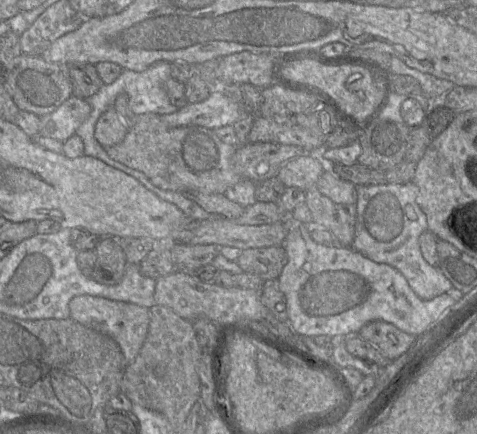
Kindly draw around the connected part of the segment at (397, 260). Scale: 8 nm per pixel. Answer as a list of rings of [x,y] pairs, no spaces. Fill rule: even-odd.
[[[412,183],[356,186],[355,234],[351,248],[377,263],[397,269],[415,294],[429,300],[453,288],[440,271],[423,258],[420,235],[427,231],[427,218],[417,204],[418,187]]]

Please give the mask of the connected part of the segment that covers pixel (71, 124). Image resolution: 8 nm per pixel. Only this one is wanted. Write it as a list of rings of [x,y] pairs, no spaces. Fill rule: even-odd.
[[[70,96],[56,110],[41,117],[39,134],[64,142],[72,135],[91,113],[87,99]]]

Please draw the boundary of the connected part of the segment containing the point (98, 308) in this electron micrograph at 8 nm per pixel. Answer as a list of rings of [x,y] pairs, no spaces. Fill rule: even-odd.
[[[78,295],[69,302],[70,318],[113,338],[130,364],[138,355],[147,337],[150,324],[150,308],[133,303],[115,301],[91,295]]]

